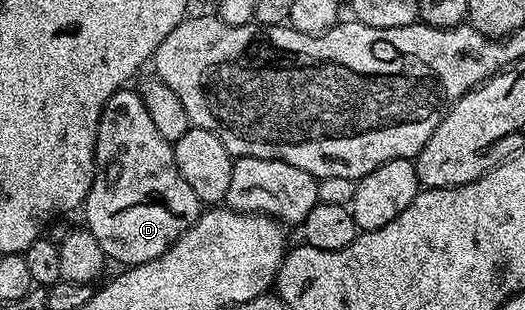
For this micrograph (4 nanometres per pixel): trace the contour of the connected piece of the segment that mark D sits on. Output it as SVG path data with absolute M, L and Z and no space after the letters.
M129 86L120 88L103 106L97 127L97 171L93 173L93 185L83 205L84 223L89 232L99 238L106 257L110 261L118 260L121 266L145 264L159 258L203 211L201 199L183 182L183 174L179 174L175 166L173 144L159 134L140 91L131 89Z

